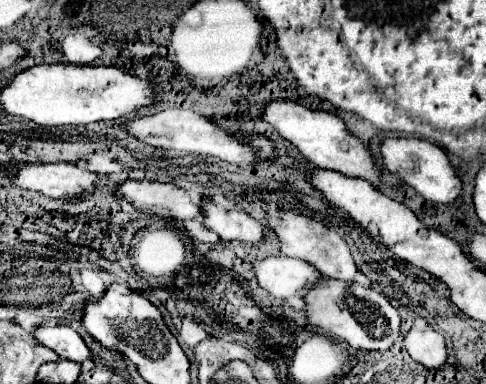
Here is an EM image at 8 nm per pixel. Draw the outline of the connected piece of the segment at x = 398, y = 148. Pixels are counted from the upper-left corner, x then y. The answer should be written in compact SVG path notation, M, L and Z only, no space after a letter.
M390 138L382 144L382 158L384 168L392 174L396 174L402 182L412 186L416 192L420 192L426 200L438 202L438 204L452 204L462 194L462 180L452 168L446 152L420 138Z

